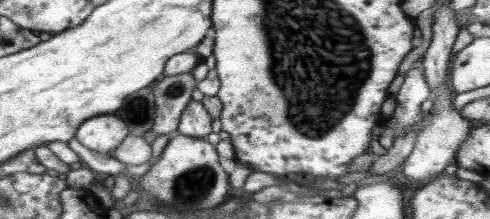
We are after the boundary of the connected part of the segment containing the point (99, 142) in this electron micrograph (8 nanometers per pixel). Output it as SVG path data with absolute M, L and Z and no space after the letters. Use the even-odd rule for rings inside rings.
M98 115L79 125L74 137L84 147L109 156L128 134L128 127L120 119L112 115Z

